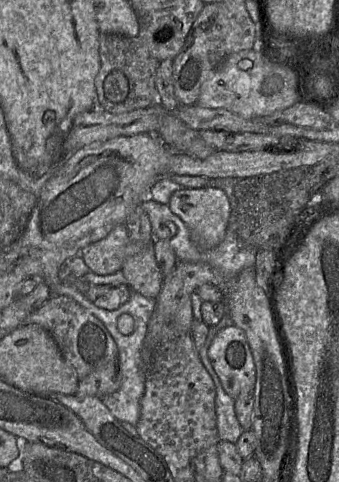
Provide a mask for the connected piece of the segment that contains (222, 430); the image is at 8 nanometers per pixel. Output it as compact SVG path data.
M226 313L223 316L222 320L216 326L210 326L210 330L205 340L205 343L199 349L199 357L206 370L210 374L215 385L215 412L217 422L217 433L219 439L235 444L244 432L244 429L242 428L236 417L234 409L235 399L225 392L221 384L221 381L217 373L215 372L211 364L210 358L208 356L209 346L211 345L215 335L221 329L232 325L234 325L234 323L230 315Z

